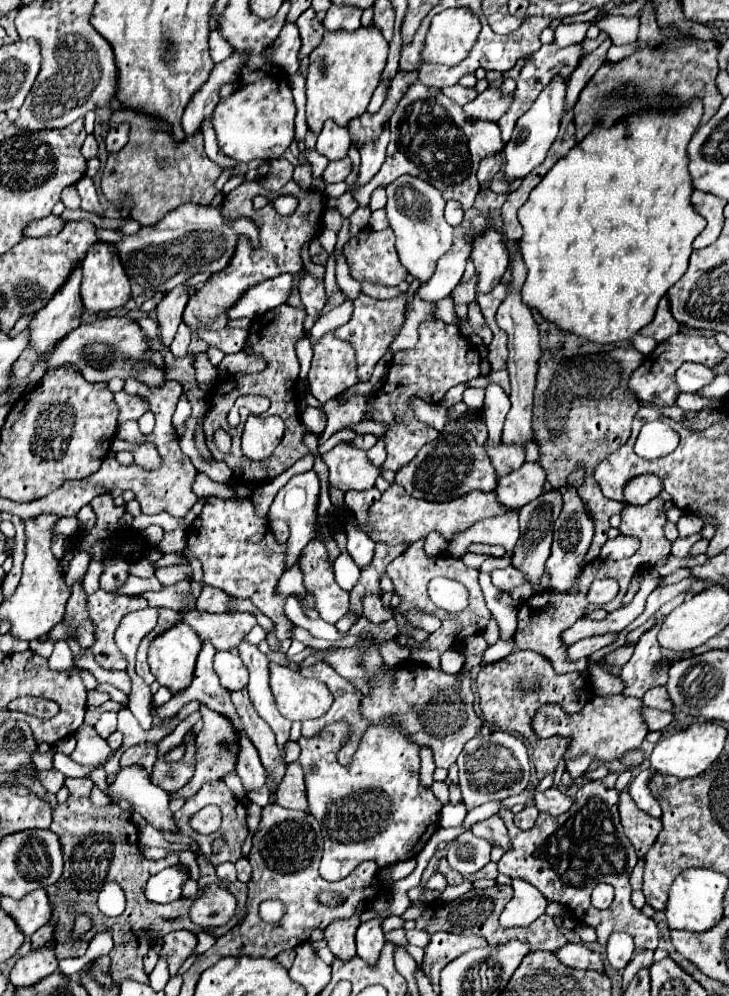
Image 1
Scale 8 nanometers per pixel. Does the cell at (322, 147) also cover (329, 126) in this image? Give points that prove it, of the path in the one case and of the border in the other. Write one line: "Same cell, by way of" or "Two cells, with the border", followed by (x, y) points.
Same cell, by way of (326, 136)

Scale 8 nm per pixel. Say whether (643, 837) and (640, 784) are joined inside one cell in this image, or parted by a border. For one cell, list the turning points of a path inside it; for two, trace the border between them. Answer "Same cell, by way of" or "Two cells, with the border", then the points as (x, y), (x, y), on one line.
Two cells, with the border (628, 789), (632, 799), (636, 802), (637, 808), (643, 809), (648, 815), (652, 815), (653, 818), (661, 818)

